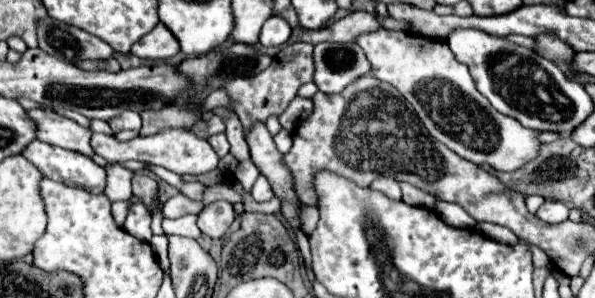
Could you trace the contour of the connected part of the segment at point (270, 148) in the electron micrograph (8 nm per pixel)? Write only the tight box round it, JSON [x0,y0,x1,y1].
[246,122,300,228]

